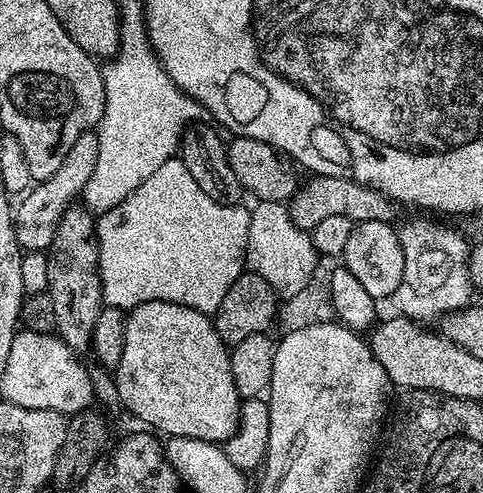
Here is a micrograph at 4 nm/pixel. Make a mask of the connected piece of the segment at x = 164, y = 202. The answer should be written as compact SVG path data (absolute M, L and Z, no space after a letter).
M178 157L166 161L130 197L95 220L103 306L131 309L150 301L170 301L215 316L230 285L246 271L244 259L251 213L247 206L236 206L240 205L225 205L207 195Z

